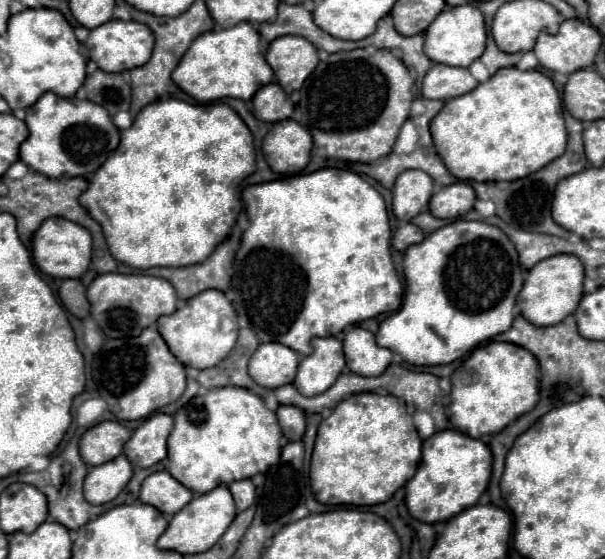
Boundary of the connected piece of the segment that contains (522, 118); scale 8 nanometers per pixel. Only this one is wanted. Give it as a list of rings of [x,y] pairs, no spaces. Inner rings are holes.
[[[517,67],[499,69],[485,83],[479,83],[475,91],[449,99],[443,109],[431,119],[429,131],[433,145],[445,167],[461,181],[515,181],[523,179],[553,159],[565,153],[567,131],[563,121],[561,97],[553,81],[539,71],[521,71]]]

